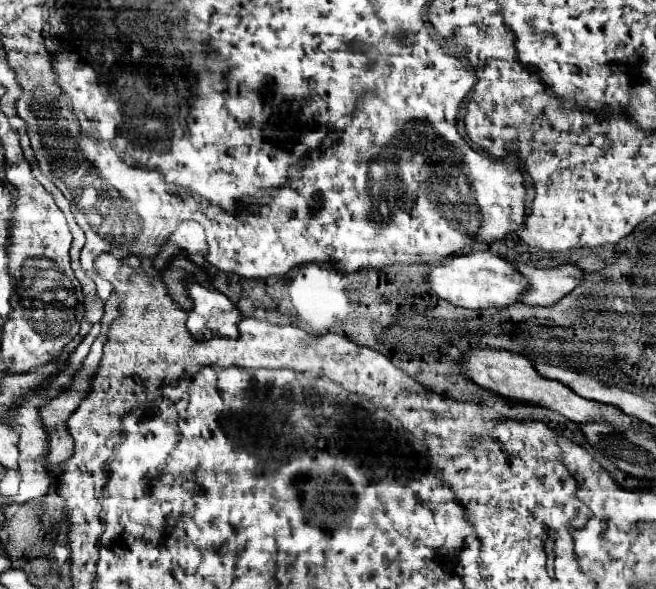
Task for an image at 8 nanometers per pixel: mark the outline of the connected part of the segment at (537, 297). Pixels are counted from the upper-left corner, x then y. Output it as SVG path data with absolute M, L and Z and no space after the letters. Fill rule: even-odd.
M514 264L522 276L526 276L532 288L522 296L528 306L552 306L566 294L570 294L584 278L584 272L574 264L562 264L556 268L534 268Z

